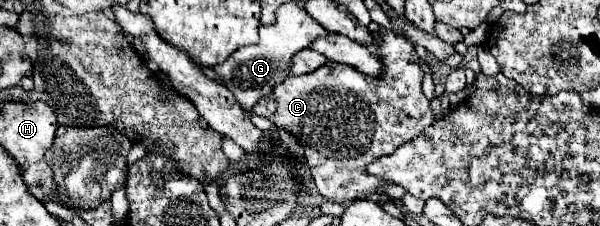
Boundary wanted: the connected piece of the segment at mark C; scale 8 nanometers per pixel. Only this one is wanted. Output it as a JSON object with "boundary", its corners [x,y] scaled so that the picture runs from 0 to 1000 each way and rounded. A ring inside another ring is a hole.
{"boundary":[[[643,128],[633,146],[630,173],[633,173],[630,252],[643,305],[637,341],[620,350],[587,296],[550,270],[523,323],[500,332],[500,341],[480,341],[473,367],[457,385],[453,429],[460,438],[462,487],[455,509],[443,482],[443,438],[433,438],[433,456],[420,482],[427,509],[452,527],[462,562],[493,597],[493,615],[507,650],[510,730],[517,748],[517,774],[523,792],[530,854],[557,898],[617,881],[627,854],[627,836],[637,819],[637,801],[627,783],[617,783],[607,757],[610,730],[627,712],[637,686],[657,677],[657,659],[687,624],[693,597],[707,580],[707,562],[713,562],[723,535],[717,447],[703,412],[707,323],[697,288],[697,243],[690,226],[690,199],[677,164],[660,164],[653,137],[643,137]]]}

